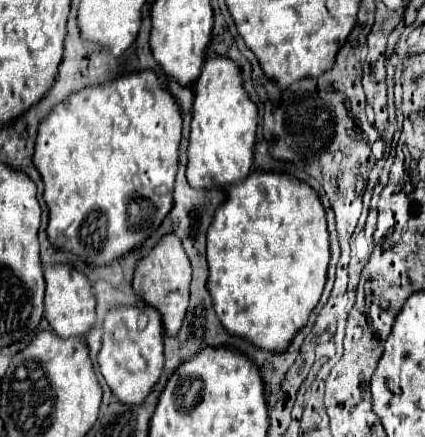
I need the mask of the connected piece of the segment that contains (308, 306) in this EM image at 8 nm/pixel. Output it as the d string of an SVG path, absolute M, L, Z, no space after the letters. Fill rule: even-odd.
M261 169L253 171L245 181L231 185L227 189L227 199L215 211L207 231L207 263L207 289L225 329L249 339L261 349L273 353L285 351L295 333L307 323L313 307L319 303L327 277L329 233L317 191L287 173Z

